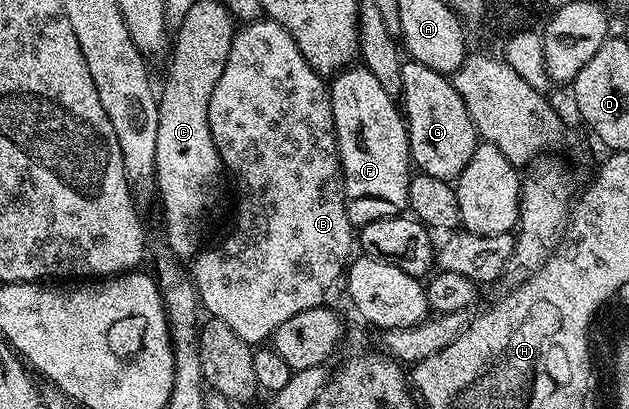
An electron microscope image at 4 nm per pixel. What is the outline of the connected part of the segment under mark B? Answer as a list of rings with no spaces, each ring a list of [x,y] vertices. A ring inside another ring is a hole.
[[[257,20],[241,25],[233,33],[230,44],[230,56],[226,60],[226,68],[218,79],[214,88],[214,96],[210,96],[210,108],[208,109],[210,120],[210,132],[214,136],[214,144],[218,148],[218,156],[224,164],[224,169],[236,181],[236,194],[240,197],[240,203],[236,206],[236,227],[221,240],[217,246],[201,249],[200,253],[190,262],[190,277],[196,286],[196,294],[200,298],[200,305],[211,317],[222,320],[243,342],[249,344],[264,344],[271,339],[275,330],[286,320],[296,316],[300,312],[314,309],[315,306],[325,305],[324,297],[328,289],[341,281],[354,250],[354,227],[348,219],[348,207],[344,196],[344,183],[340,176],[340,153],[336,147],[336,129],[332,119],[332,95],[325,79],[298,52],[298,44],[282,28],[282,24],[271,20]]]

